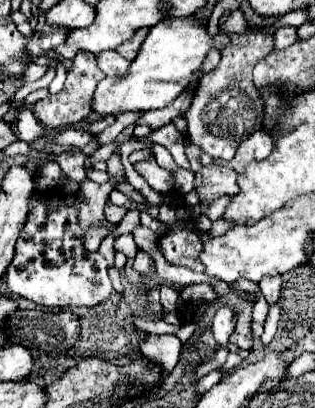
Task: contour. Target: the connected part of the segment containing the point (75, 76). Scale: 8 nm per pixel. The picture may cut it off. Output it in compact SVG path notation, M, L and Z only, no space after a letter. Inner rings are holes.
M79 52L73 60L73 68L69 70L67 74L67 84L65 88L59 92L59 94L51 94L43 100L39 100L35 106L33 106L33 112L37 116L37 120L49 128L49 130L55 130L59 126L69 126L69 124L77 124L81 122L83 118L87 118L91 114L91 98L93 98L93 92L97 88L97 84L103 80L103 72L99 72L99 66L97 66L97 60L91 52Z

